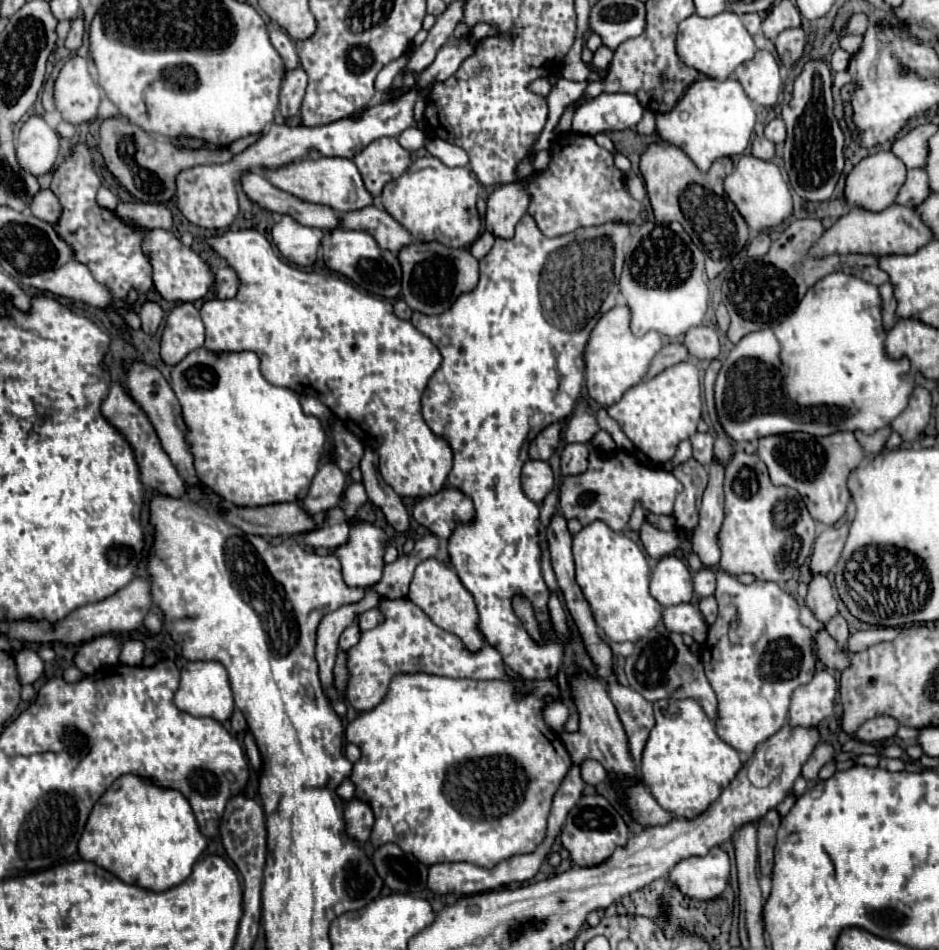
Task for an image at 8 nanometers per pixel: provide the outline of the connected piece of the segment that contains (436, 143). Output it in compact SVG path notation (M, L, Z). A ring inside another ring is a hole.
M428 139L426 149L430 155L438 157L446 167L466 167L468 165L466 151L444 139Z

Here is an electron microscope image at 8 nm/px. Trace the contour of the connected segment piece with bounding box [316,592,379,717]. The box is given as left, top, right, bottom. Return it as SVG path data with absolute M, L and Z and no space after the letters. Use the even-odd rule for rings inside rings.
M373 592L366 593L364 599L357 604L342 605L340 609L328 613L328 615L322 619L320 627L318 627L318 637L316 637L316 661L318 661L318 667L320 667L320 681L322 681L322 689L324 689L326 697L328 697L328 701L330 701L332 709L334 709L340 717L346 715L346 703L344 703L342 691L338 691L338 689L334 687L334 673L332 673L334 661L336 661L336 653L338 653L338 637L340 637L340 633L342 633L346 627L350 627L350 625L354 623L354 619L356 619L356 615L358 615L359 611L367 611L378 605L379 598L376 603L376 597L371 593Z

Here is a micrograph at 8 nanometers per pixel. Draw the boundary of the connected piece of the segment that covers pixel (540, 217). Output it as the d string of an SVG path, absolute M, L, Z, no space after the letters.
M560 133L550 147L550 163L544 171L528 177L528 213L548 237L570 233L582 225L602 225L606 221L634 221L642 205L626 193L624 173L612 163L612 153L596 145L594 137L580 133Z

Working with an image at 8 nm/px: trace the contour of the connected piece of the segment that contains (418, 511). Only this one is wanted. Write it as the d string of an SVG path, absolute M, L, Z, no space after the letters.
M444 487L436 495L420 499L412 509L412 517L444 543L454 531L456 523L466 523L474 517L474 507L462 491Z

